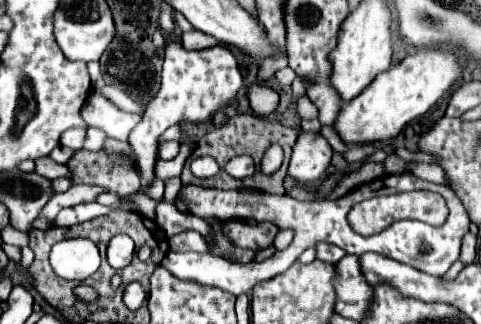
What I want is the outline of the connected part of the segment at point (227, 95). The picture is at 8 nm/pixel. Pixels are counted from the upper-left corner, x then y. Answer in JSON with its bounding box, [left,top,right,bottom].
[129,41,243,195]

